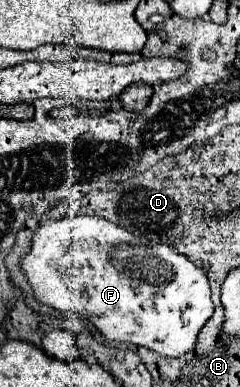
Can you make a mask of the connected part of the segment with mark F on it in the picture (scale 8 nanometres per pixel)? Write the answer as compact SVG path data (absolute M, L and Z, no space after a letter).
M74 215L74 217L62 217L62 219L48 219L48 221L38 225L38 229L32 235L30 251L20 259L20 271L24 273L26 281L32 285L36 301L40 301L42 305L44 303L58 303L60 311L74 311L74 313L84 315L90 323L94 323L94 327L108 341L118 341L118 343L126 341L126 343L134 343L134 345L152 349L152 351L156 351L160 355L166 355L166 357L180 357L180 355L184 355L186 351L190 351L196 345L196 335L198 335L200 327L212 317L214 305L210 301L210 287L208 287L208 279L206 279L204 271L200 267L196 267L186 255L180 255L178 251L176 251L176 263L172 263L172 279L168 279L168 283L156 283L156 287L152 287L152 283L140 283L140 279L156 279L156 275L160 275L158 263L160 263L160 243L144 243L138 237L136 237L136 243L132 243L132 233L122 229L122 227L118 227L112 221L106 221L106 219L98 217L98 215L92 215L92 217L90 215L84 215L84 217Z

